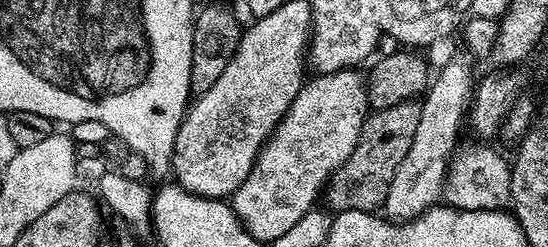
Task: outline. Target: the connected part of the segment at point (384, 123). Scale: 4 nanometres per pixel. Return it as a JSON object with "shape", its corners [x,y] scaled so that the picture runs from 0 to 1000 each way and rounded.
{"shape":[[[745,401],[712,437],[681,449],[664,482],[646,615],[604,709],[588,777],[593,838],[615,862],[688,862],[710,785],[724,664],[739,644],[768,482],[768,417]]]}

